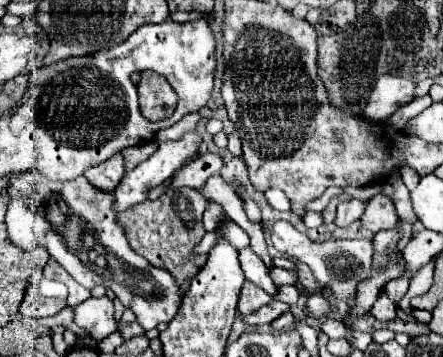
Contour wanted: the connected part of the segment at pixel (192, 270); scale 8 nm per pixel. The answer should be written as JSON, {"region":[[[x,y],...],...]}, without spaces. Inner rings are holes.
{"region":[[[193,190],[193,198],[189,206],[193,208],[185,208],[179,212],[175,192],[165,192],[155,202],[147,200],[147,202],[141,202],[139,206],[133,206],[131,210],[119,212],[119,224],[125,230],[125,238],[129,246],[137,254],[147,258],[153,266],[167,270],[175,278],[177,286],[183,286],[185,282],[195,278],[197,272],[207,262],[207,254],[199,254],[199,256],[193,254],[193,248],[201,242],[205,234],[203,212],[205,212],[207,200],[203,198],[203,194]]]}

